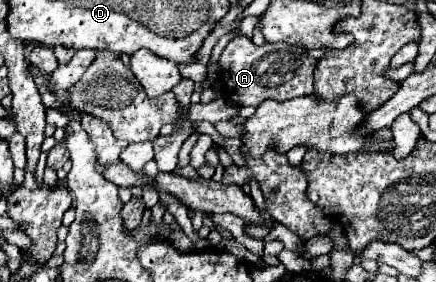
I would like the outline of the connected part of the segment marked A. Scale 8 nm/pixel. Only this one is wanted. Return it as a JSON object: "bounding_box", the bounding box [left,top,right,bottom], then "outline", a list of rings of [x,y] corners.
{"bounding_box":[220,36,316,106],"outline":[[[236,36],[228,42],[220,56],[222,84],[226,96],[236,106],[258,106],[266,98],[276,102],[284,102],[296,96],[312,94],[312,72],[316,66],[316,58],[310,58],[302,52],[300,46],[288,44],[264,44],[254,46],[254,42],[246,36]]]}

